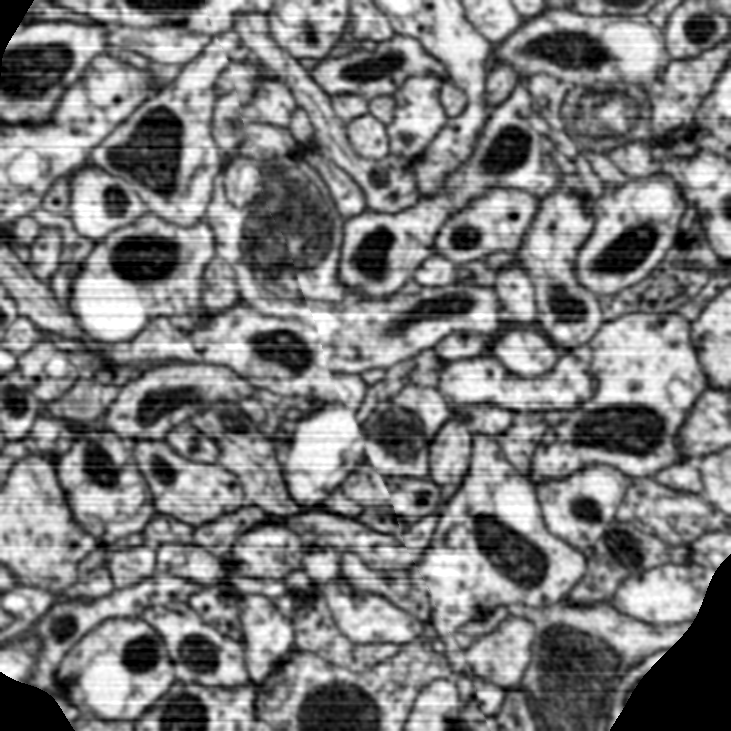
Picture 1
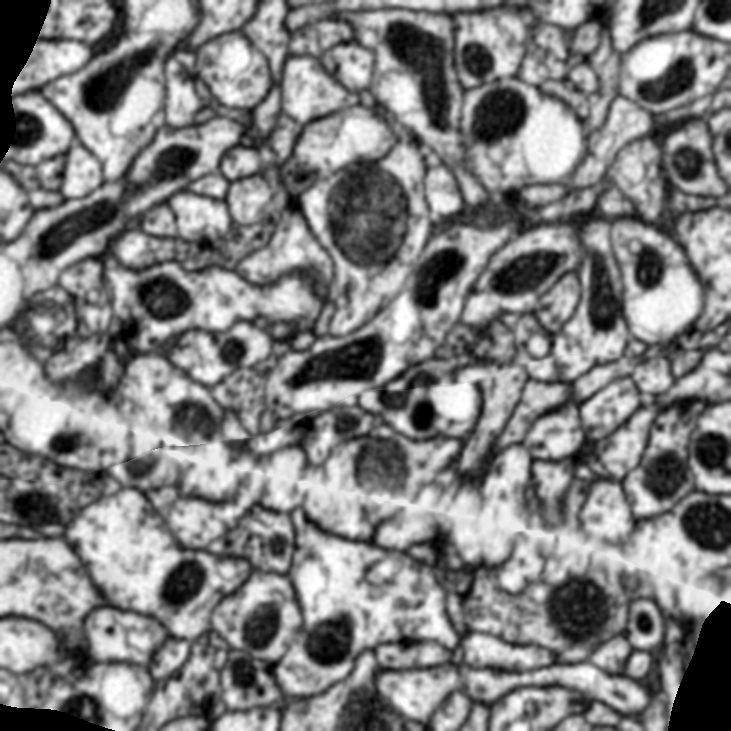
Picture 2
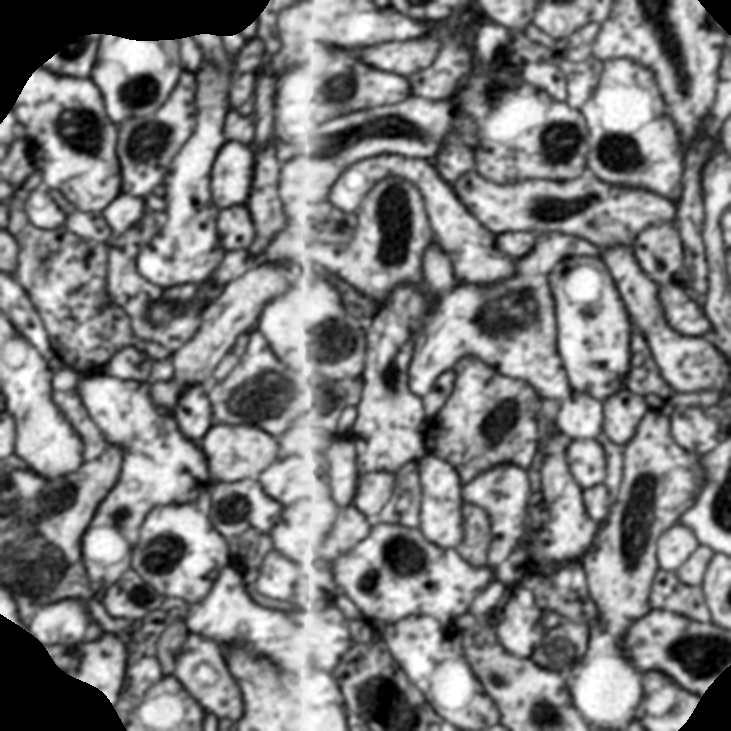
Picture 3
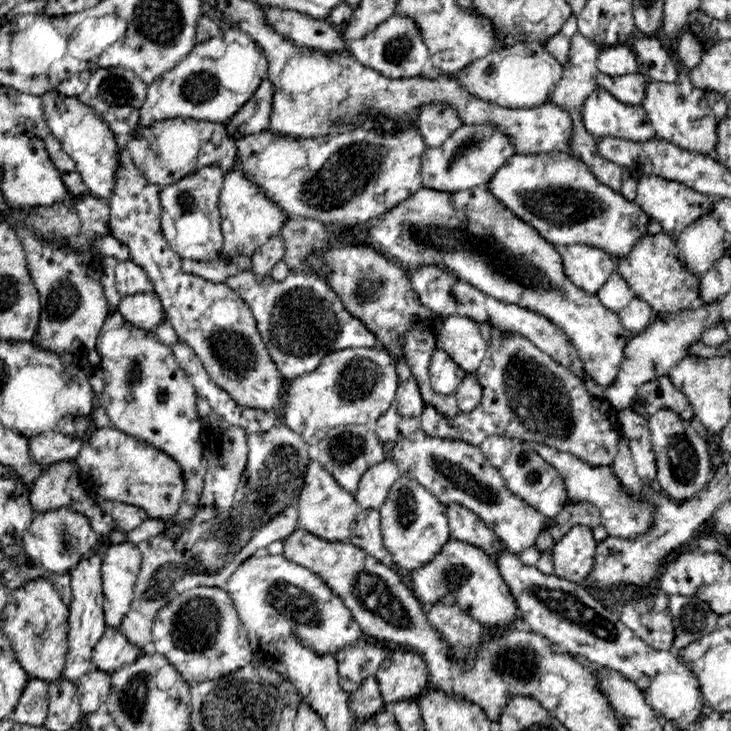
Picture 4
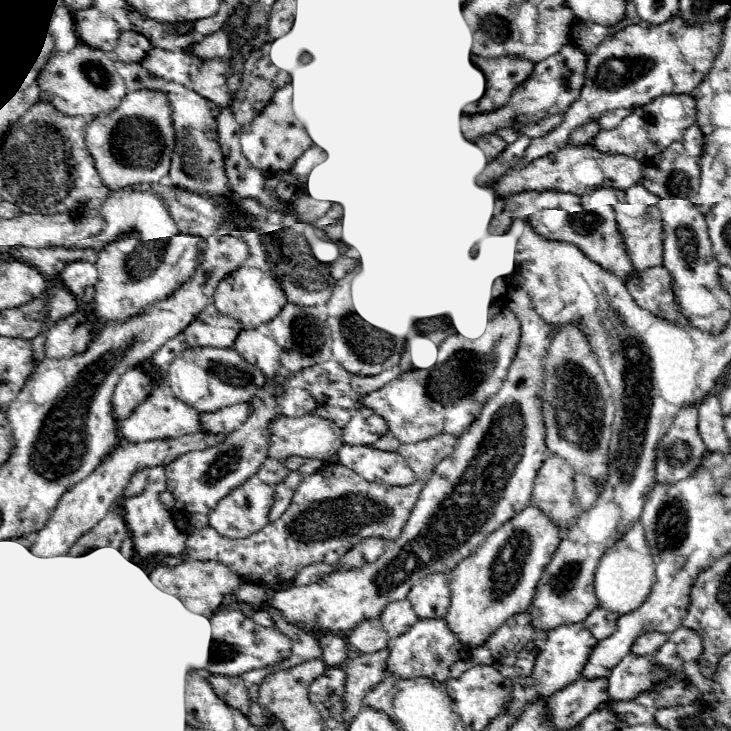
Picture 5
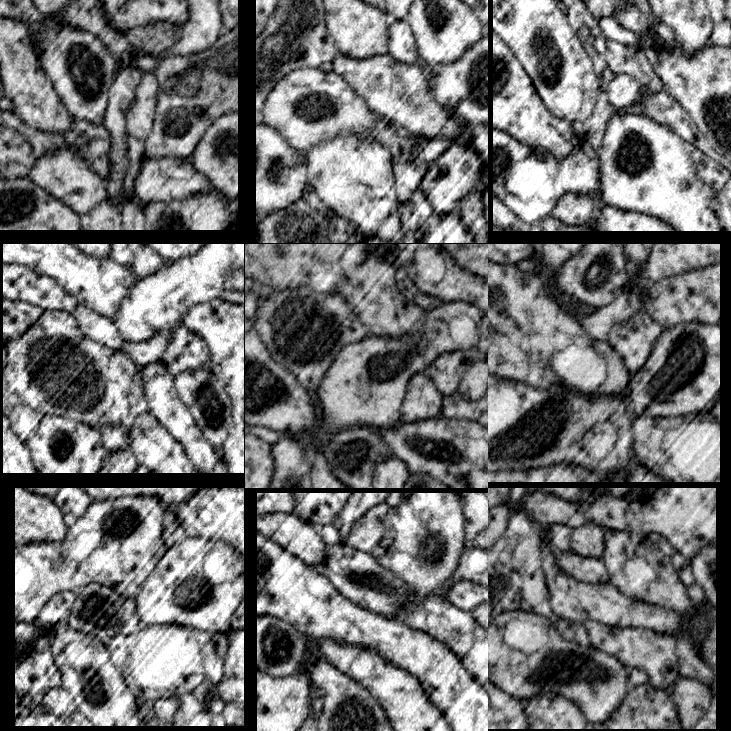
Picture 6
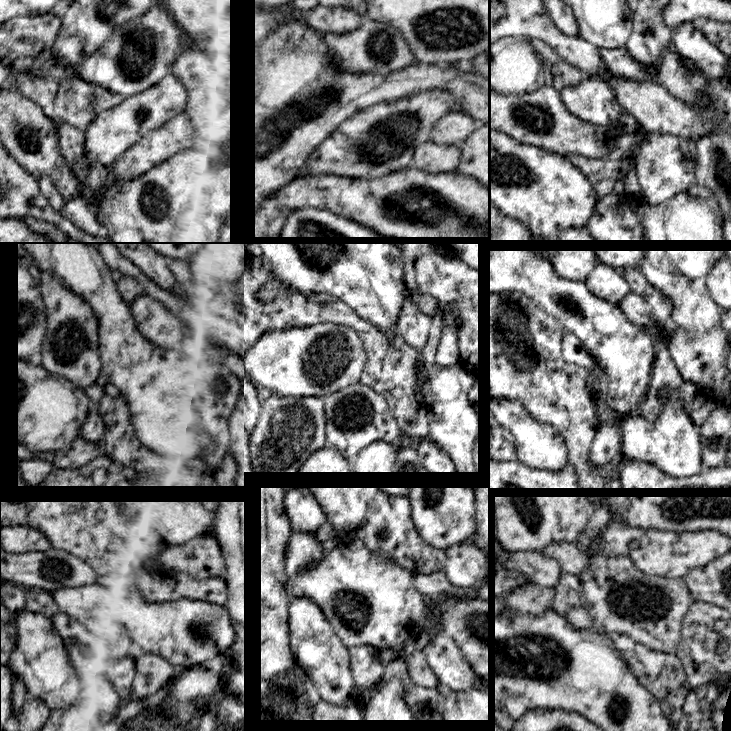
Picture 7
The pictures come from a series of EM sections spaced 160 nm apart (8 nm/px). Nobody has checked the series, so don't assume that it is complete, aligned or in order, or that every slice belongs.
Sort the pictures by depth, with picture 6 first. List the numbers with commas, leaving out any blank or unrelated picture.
6, 4, 5, 7, 3, 2, 1

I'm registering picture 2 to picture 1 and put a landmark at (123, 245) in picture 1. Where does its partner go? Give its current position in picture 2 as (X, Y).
(502, 107)

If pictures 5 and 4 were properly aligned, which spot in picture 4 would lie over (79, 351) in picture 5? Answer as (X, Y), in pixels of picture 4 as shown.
(418, 662)

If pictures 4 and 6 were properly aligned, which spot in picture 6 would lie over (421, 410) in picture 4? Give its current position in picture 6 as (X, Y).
(427, 402)

